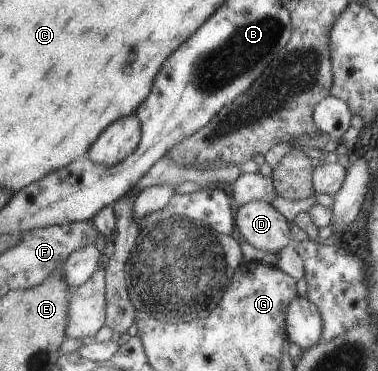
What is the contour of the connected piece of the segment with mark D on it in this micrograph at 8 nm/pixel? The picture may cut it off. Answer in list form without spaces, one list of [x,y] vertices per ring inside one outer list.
[[[254,200],[237,209],[236,226],[242,240],[267,252],[294,245],[291,221],[270,202]]]

